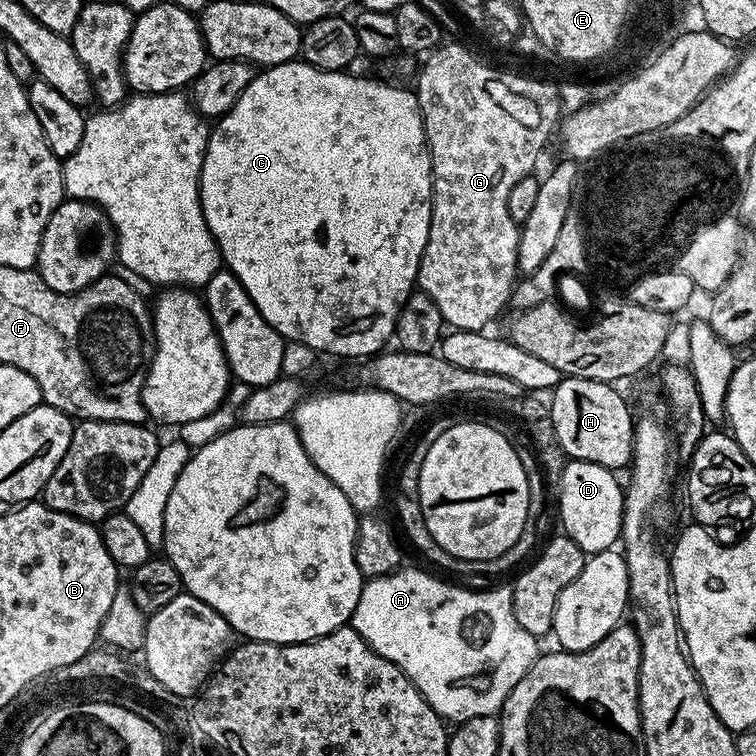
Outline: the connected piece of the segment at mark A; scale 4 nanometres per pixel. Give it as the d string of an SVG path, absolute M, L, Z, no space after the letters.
M407 566L369 580L361 587L350 627L358 630L358 634L362 634L364 641L382 654L382 658L394 662L394 666L414 682L429 706L448 722L496 716L504 707L510 690L518 686L538 655L537 637L522 630L518 618L514 618L511 587L471 592L468 588L447 584L420 568Z

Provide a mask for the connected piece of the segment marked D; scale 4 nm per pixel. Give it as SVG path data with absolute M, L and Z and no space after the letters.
M569 459L564 473L560 476L560 520L564 523L563 531L586 554L607 552L612 544L621 539L624 526L624 488L616 481L617 473L610 468L603 468L594 462Z

